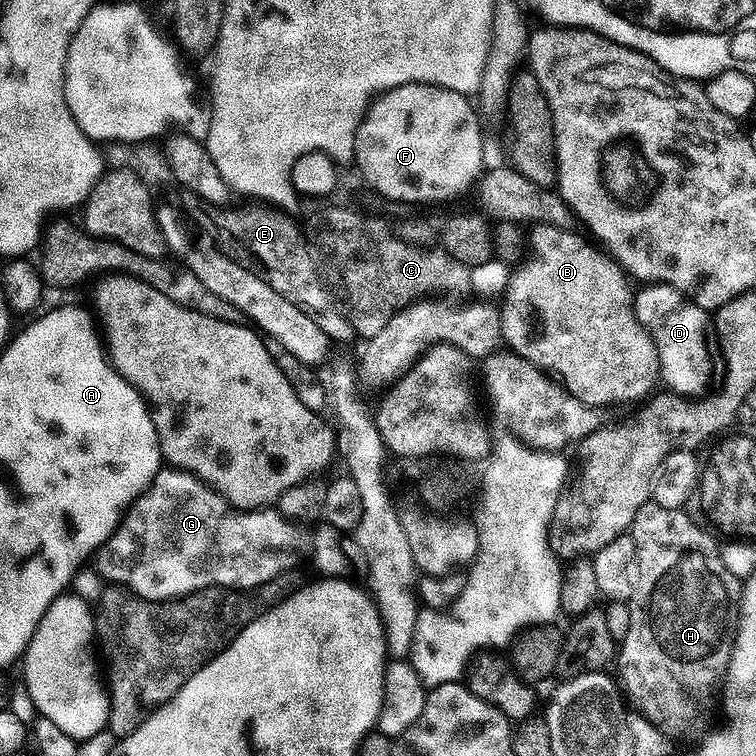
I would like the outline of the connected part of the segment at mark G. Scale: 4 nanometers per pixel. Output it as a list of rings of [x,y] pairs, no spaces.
[[[171,466],[161,467],[160,473],[152,479],[150,482],[150,486],[147,490],[145,490],[137,500],[135,500],[132,505],[128,507],[127,512],[124,513],[123,520],[120,521],[120,525],[116,527],[114,536],[115,539],[111,541],[110,549],[112,548],[112,552],[116,557],[113,558],[112,564],[104,564],[99,565],[98,571],[101,576],[104,577],[105,581],[111,582],[116,586],[123,586],[133,592],[138,596],[142,596],[147,600],[171,600],[175,598],[179,598],[182,596],[188,596],[191,592],[200,592],[201,590],[212,590],[217,588],[234,588],[237,590],[255,590],[260,587],[262,584],[268,584],[270,581],[275,580],[277,578],[283,577],[285,575],[284,571],[287,570],[288,567],[292,564],[292,528],[294,528],[293,521],[289,520],[287,516],[281,516],[279,511],[276,510],[230,510],[230,506],[226,503],[221,496],[217,494],[215,490],[209,488],[207,484],[202,483],[196,476],[191,476],[189,472],[182,472],[178,468],[174,468]]]

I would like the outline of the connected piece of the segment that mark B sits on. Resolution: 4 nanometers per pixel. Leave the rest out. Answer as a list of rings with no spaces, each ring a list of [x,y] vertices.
[[[541,222],[533,223],[531,228],[532,233],[529,231],[526,236],[526,255],[511,269],[508,285],[504,288],[502,299],[499,301],[501,304],[498,304],[500,334],[503,343],[511,351],[515,352],[516,355],[523,358],[523,360],[533,364],[535,368],[551,374],[559,383],[564,385],[564,389],[571,396],[578,398],[578,402],[588,404],[591,408],[604,410],[607,409],[607,404],[626,404],[630,400],[638,400],[644,395],[644,397],[647,397],[653,391],[651,388],[655,384],[658,384],[660,380],[658,350],[654,346],[650,334],[642,326],[642,322],[638,322],[634,303],[634,288],[631,288],[633,285],[630,283],[629,277],[626,275],[624,269],[612,259],[607,251],[601,250],[595,243],[592,243],[593,245],[587,244],[579,236],[579,231],[571,228],[559,228],[553,224],[544,224]]]

